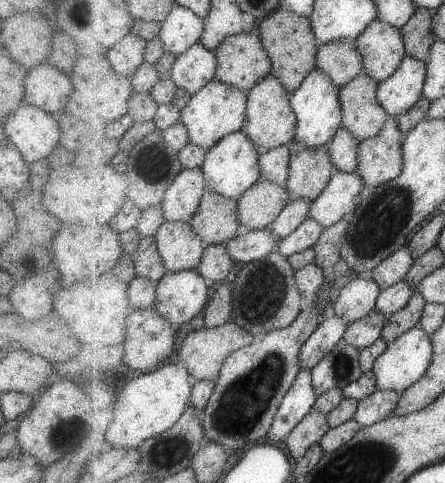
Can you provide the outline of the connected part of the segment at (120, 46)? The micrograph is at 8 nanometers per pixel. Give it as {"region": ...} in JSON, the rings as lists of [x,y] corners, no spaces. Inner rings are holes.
{"region":[[[136,30],[129,32],[121,41],[109,49],[105,59],[124,76],[133,76],[146,62],[146,42]]]}

